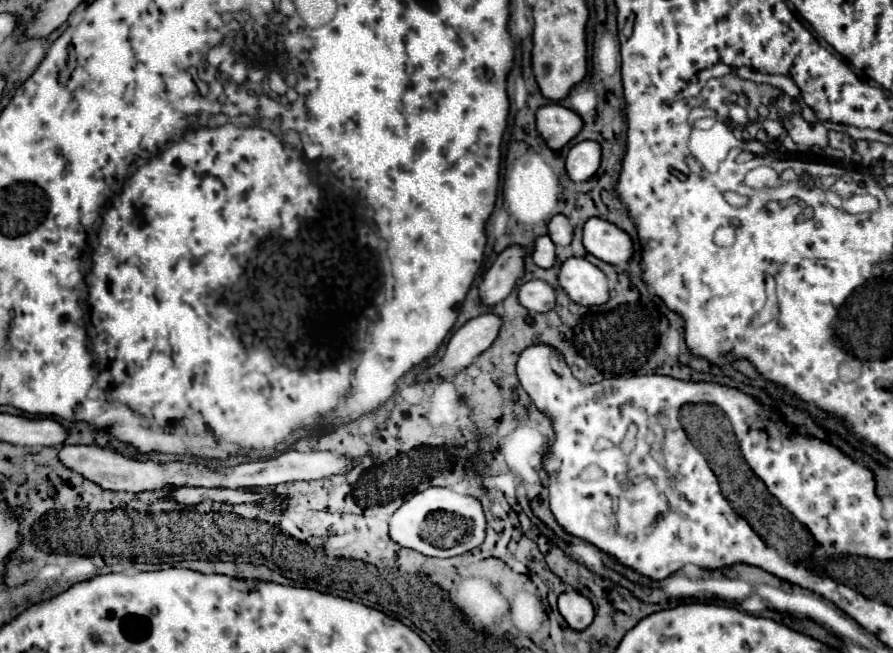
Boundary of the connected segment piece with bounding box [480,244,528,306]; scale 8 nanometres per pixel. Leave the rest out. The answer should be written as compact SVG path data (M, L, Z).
M512 244L496 258L480 284L480 298L484 304L500 304L512 292L512 288L526 274L526 256L524 246Z

